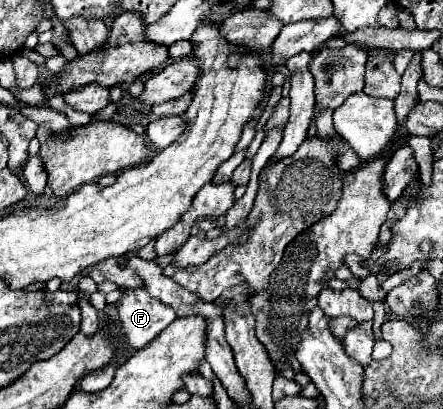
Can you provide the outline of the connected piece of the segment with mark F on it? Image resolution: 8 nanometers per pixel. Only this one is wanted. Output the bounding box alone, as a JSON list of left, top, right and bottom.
[118,289,176,351]

